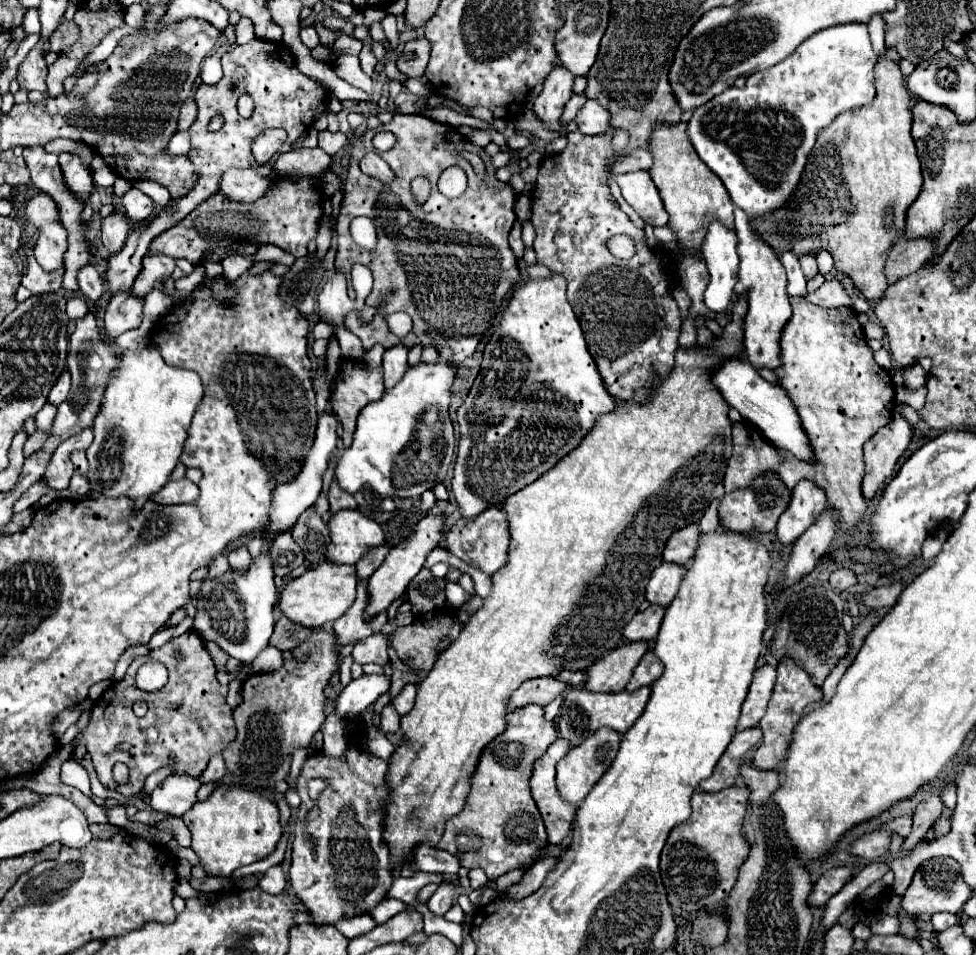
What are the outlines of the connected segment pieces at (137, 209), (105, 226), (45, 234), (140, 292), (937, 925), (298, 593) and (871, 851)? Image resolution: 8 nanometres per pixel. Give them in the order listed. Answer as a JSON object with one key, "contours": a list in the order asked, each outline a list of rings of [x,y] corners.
{"contours":[[[[131,188],[131,190],[121,198],[121,204],[123,204],[127,216],[129,216],[135,224],[149,222],[149,220],[155,216],[153,200],[151,200],[147,194],[143,194],[141,190],[137,190],[137,188]]],[[[117,208],[113,210],[113,214],[109,214],[107,218],[103,218],[103,224],[101,224],[101,240],[103,240],[103,246],[109,250],[109,252],[119,252],[129,236],[129,220],[123,212],[119,212]]],[[[39,192],[25,202],[27,222],[39,228],[39,240],[35,246],[35,260],[45,272],[63,268],[63,254],[67,248],[67,232],[61,228],[57,204],[51,196]]],[[[147,252],[145,260],[143,260],[143,268],[133,284],[133,292],[137,296],[145,296],[153,290],[153,284],[157,282],[157,278],[169,278],[175,270],[175,260],[169,256],[161,256],[161,254],[153,254]]],[[[935,914],[933,918],[931,918],[931,924],[933,924],[933,930],[935,932],[941,932],[941,930],[947,930],[949,926],[955,926],[959,922],[959,918],[955,916],[955,914]]],[[[321,562],[315,568],[309,568],[303,576],[291,580],[279,598],[279,610],[293,620],[293,624],[301,624],[305,628],[321,628],[327,622],[335,622],[345,614],[345,610],[355,600],[355,566],[335,566]]],[[[877,830],[877,832],[863,834],[857,842],[853,842],[853,846],[849,848],[849,854],[859,858],[871,858],[871,860],[879,858],[889,850],[891,836],[893,836],[891,830]]]]}

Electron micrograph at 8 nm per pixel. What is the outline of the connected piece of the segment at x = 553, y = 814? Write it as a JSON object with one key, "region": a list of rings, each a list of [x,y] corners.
{"region":[[[557,738],[547,752],[535,762],[531,776],[531,794],[537,802],[539,812],[543,812],[543,822],[551,844],[561,844],[571,830],[577,806],[565,804],[555,786],[555,764],[569,752],[571,744],[565,738]]]}

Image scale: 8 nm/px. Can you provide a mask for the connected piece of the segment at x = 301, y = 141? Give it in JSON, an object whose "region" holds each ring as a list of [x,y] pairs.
{"region":[[[310,129],[302,135],[292,146],[292,149],[300,147],[315,148],[318,146],[318,131]]]}

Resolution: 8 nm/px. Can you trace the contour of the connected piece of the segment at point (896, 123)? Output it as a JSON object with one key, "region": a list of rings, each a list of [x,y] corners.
{"region":[[[887,48],[885,54],[877,60],[877,94],[873,102],[857,110],[843,112],[833,120],[833,124],[821,128],[821,132],[817,134],[817,144],[813,146],[813,152],[809,152],[809,164],[805,164],[805,172],[801,174],[801,180],[793,196],[789,198],[789,204],[785,204],[785,208],[779,208],[777,212],[771,212],[769,216],[749,218],[749,226],[753,228],[753,232],[757,232],[757,236],[761,236],[761,240],[765,240],[777,252],[777,256],[785,252],[793,252],[795,256],[817,256],[819,250],[829,250],[835,260],[835,270],[849,276],[855,288],[869,302],[879,302],[883,298],[883,292],[887,290],[887,278],[883,274],[883,268],[889,248],[895,244],[899,234],[903,236],[905,212],[909,204],[915,202],[923,186],[921,162],[917,158],[915,142],[911,138],[911,96],[905,88],[899,60],[901,56],[893,52],[893,48]]]}

